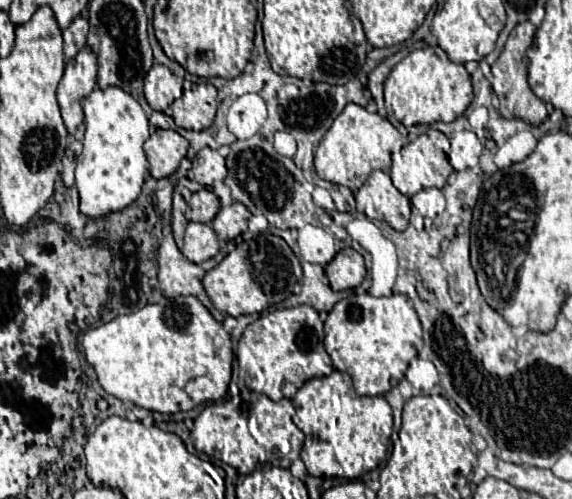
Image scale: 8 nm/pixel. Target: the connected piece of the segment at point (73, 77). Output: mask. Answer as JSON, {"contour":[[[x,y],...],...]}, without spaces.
{"contour":[[[87,45],[65,65],[65,75],[57,87],[57,101],[67,131],[73,135],[83,123],[81,99],[93,91],[97,83],[97,55]]]}

